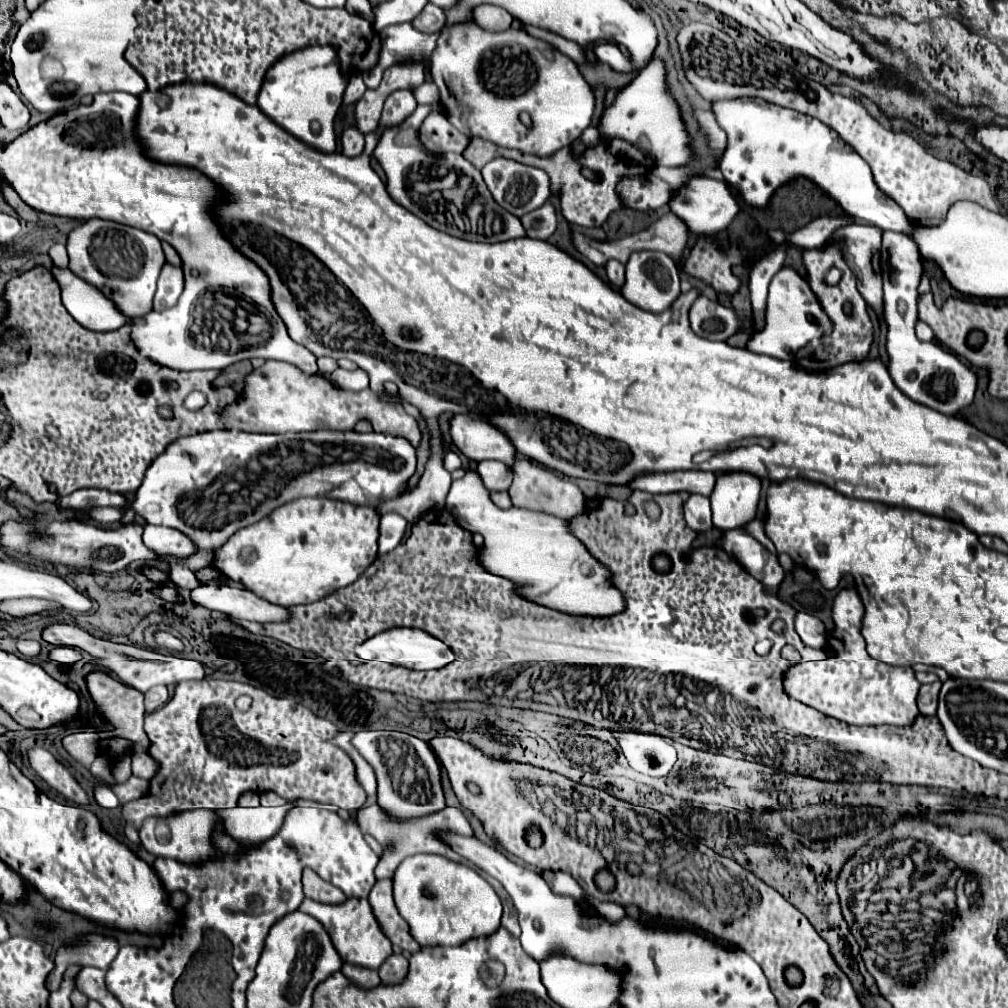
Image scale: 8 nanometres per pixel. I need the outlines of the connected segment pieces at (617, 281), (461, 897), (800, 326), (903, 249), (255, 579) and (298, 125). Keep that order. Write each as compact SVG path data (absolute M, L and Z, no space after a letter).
M610 259L606 263L606 273L608 273L608 279L610 279L612 285L616 285L616 287L624 285L624 265L620 261Z
M442 855L406 857L394 873L394 901L400 915L408 921L410 933L420 945L460 945L472 937L490 935L500 927L500 917L502 917L502 903L494 887L472 867L450 861Z
M788 265L772 277L768 288L765 318L764 329L752 333L746 349L776 359L792 359L798 349L806 347L812 339L822 339L826 333L830 333L830 329L834 329L834 323L822 309L816 293L810 289L806 279L802 279L800 273Z
M884 231L882 239L882 281L884 293L884 319L887 324L886 350L889 356L888 371L902 393L906 393L910 399L928 405L944 415L956 415L960 409L968 407L974 401L976 393L976 375L950 351L944 351L940 345L934 341L920 341L914 333L918 313L916 313L916 297L918 297L918 283L922 275L922 257L918 253L918 243L914 237L906 237L904 233L894 233L894 231Z
M300 497L274 509L274 513L262 521L234 533L234 537L230 537L230 541L216 551L214 567L270 603L284 607L312 603L348 587L366 571L366 567L374 563L378 551L378 521L380 515L376 509L366 505L352 505L328 497Z
M306 47L282 57L278 65L266 73L258 95L258 107L296 139L302 139L318 151L332 153L336 149L334 117L342 103L346 83L348 81L340 73L338 57L332 47Z

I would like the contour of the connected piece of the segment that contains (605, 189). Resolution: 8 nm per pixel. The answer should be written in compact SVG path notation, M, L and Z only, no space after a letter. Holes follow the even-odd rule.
M472 139L470 145L466 147L466 151L462 153L476 169L482 169L488 161L496 159L496 157L506 157L506 159L514 159L514 161L520 161L520 163L526 163L526 165L532 165L532 167L540 167L544 169L548 175L550 175L550 181L552 181L552 191L560 191L560 207L562 207L562 213L564 217L574 223L574 225L580 225L580 227L600 227L608 213L610 211L616 211L622 207L614 187L618 183L618 179L622 175L626 175L626 161L630 161L626 157L626 149L628 149L628 143L624 141L602 141L604 145L598 145L594 149L586 149L584 157L580 161L576 161L570 153L570 147L566 149L560 149L556 151L554 155L550 157L536 157L536 155L524 155L522 151L516 151L516 149L504 149L504 147L498 147L494 143L488 143L488 141L482 141L482 139ZM580 167L588 167L596 179L586 179L580 175Z

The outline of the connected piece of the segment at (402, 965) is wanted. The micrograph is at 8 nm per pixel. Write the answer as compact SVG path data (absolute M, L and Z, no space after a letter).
M402 953L390 955L380 967L380 979L386 983L398 983L406 977L406 973L408 973L408 959Z

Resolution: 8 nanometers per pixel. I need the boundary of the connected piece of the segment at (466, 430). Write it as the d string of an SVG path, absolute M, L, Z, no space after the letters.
M454 415L450 421L450 435L454 445L474 461L498 459L512 467L514 463L514 447L506 439L502 431L492 427L486 421L470 419L466 415Z

